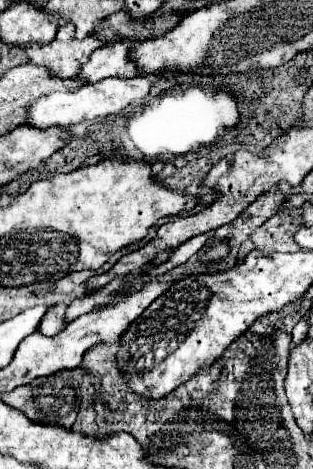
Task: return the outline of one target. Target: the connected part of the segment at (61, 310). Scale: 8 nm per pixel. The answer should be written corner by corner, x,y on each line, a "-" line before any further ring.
59,303
59,305
51,307
51,309
45,313
45,317
43,317
41,325
39,325
39,331
41,331
43,335
47,335
47,337
57,335
57,333
67,325
67,321
65,321
65,309
67,309
65,303

